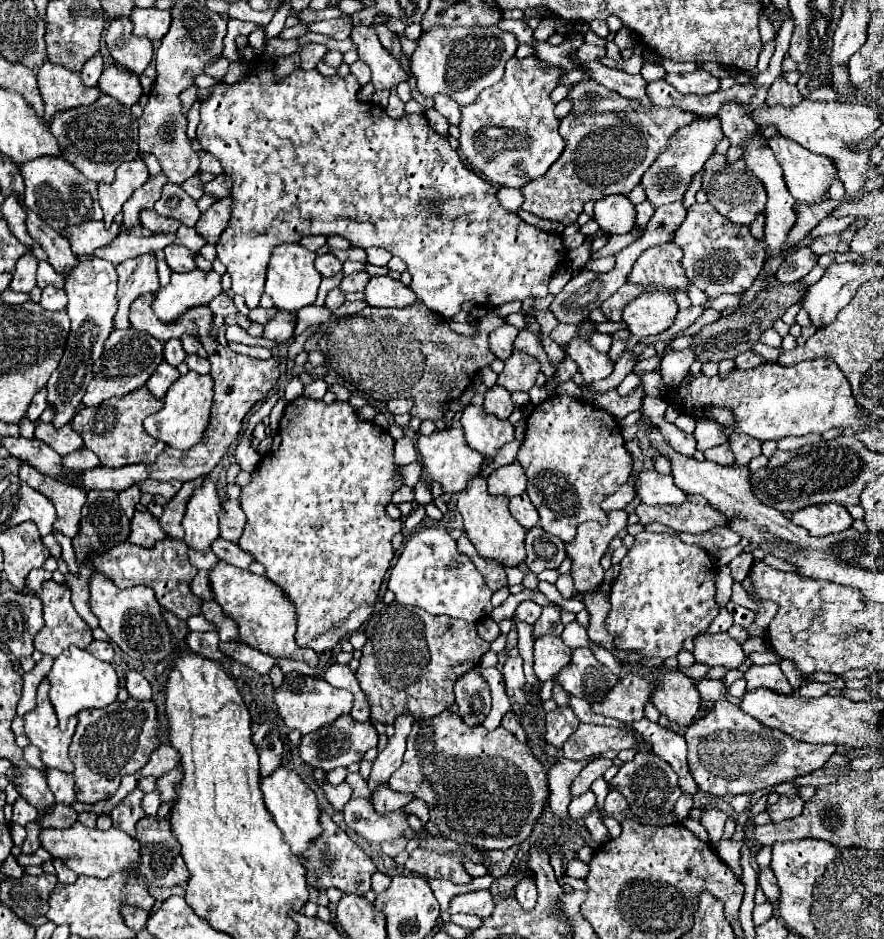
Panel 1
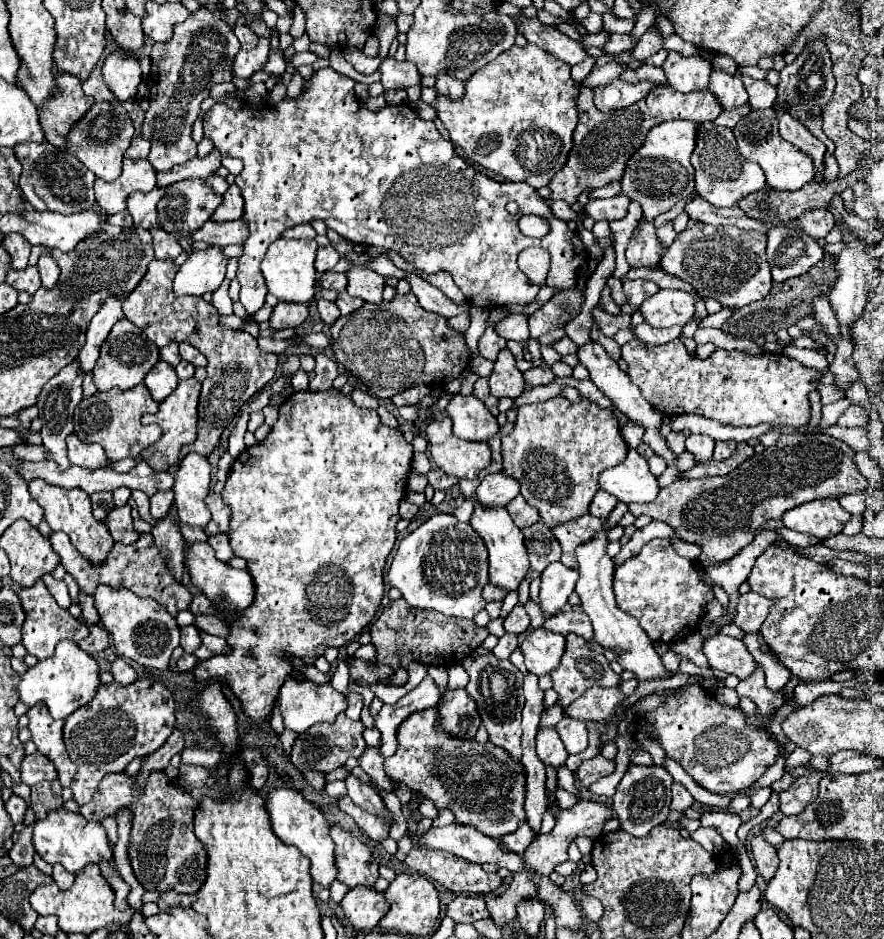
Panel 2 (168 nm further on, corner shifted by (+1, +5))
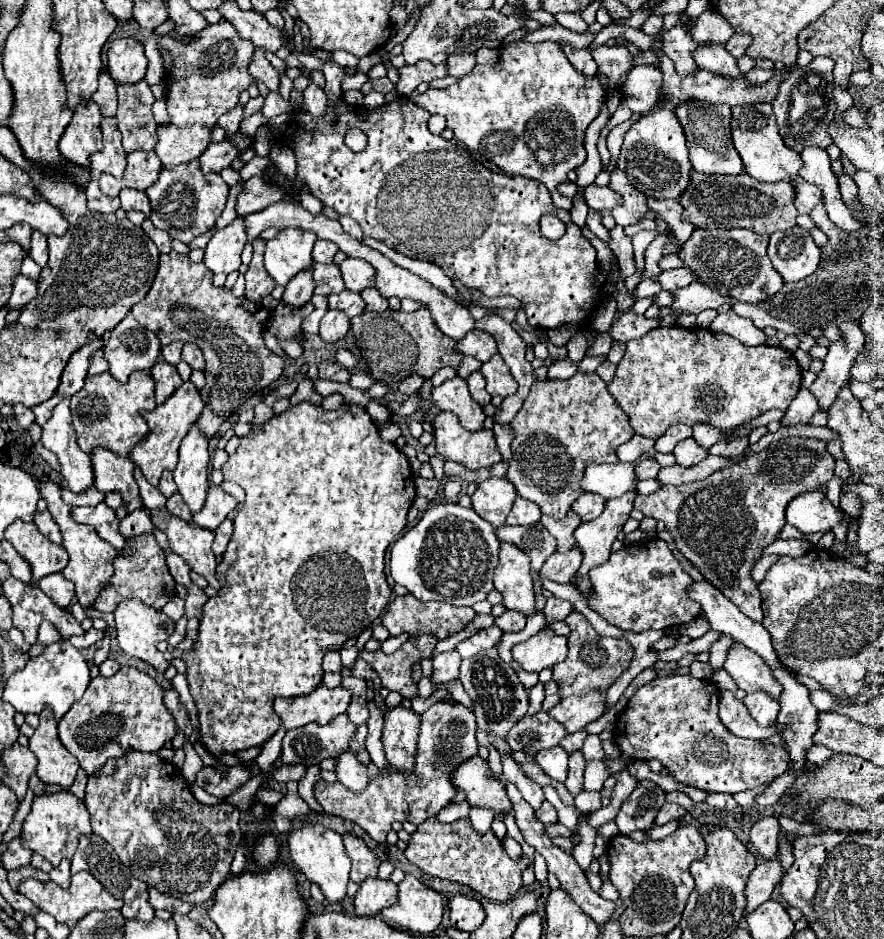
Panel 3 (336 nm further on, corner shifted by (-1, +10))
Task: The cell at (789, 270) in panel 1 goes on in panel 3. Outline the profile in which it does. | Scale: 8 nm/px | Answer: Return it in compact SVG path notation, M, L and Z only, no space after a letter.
M794 226L794 228L784 230L784 232L774 232L770 236L768 258L784 282L798 282L798 280L810 276L818 268L820 254L822 254L822 250L814 244L814 238L810 236L810 232L800 228L800 226Z

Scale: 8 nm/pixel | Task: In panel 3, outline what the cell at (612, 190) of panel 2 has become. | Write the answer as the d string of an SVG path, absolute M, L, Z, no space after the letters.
M633 113L633 116L629 120L617 125L608 134L606 143L607 148L611 153L611 158L615 161L619 158L625 132L630 128L634 120L638 120L640 118L641 114Z

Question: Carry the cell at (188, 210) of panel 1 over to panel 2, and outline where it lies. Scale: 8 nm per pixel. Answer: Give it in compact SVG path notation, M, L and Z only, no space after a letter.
M186 179L186 181L178 181L166 187L162 199L158 201L158 223L162 225L164 231L172 233L178 243L182 245L182 249L186 251L188 245L192 243L190 235L200 229L214 213L214 209L222 203L222 195L214 193L212 187L208 187L208 183L204 179Z

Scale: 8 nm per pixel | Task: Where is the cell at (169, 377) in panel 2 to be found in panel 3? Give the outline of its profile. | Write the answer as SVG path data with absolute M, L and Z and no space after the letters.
M160 360L154 364L152 368L152 378L156 382L156 404L164 404L168 396L172 396L172 392L176 388L180 388L182 384L182 378L180 374L176 372L176 366Z

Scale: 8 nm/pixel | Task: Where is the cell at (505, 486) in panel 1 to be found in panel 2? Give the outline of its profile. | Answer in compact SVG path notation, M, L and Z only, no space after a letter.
M490 473L486 475L478 489L476 489L476 501L482 507L506 507L516 495L520 493L518 481L512 481L512 477L506 477L504 473Z

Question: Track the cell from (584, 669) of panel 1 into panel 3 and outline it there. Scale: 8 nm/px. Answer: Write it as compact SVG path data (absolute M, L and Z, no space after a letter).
M576 610L566 618L566 624L570 626L570 636L568 636L568 658L560 664L556 664L554 670L554 680L558 682L560 696L572 696L572 694L586 694L594 688L598 690L608 690L614 680L628 668L632 662L634 650L626 640L616 640L616 638L602 638L596 634L596 630L590 626L590 622L578 614Z

